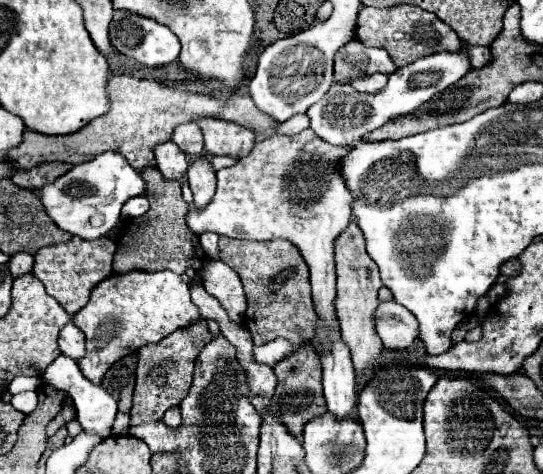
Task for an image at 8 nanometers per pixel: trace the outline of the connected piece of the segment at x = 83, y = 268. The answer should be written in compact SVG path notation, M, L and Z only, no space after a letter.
M71 237L71 241L67 243L57 243L39 249L35 255L33 275L45 285L47 293L55 297L69 315L75 315L89 301L93 287L113 275L111 269L113 253L115 253L115 241L109 237L95 241L83 241L81 237Z

